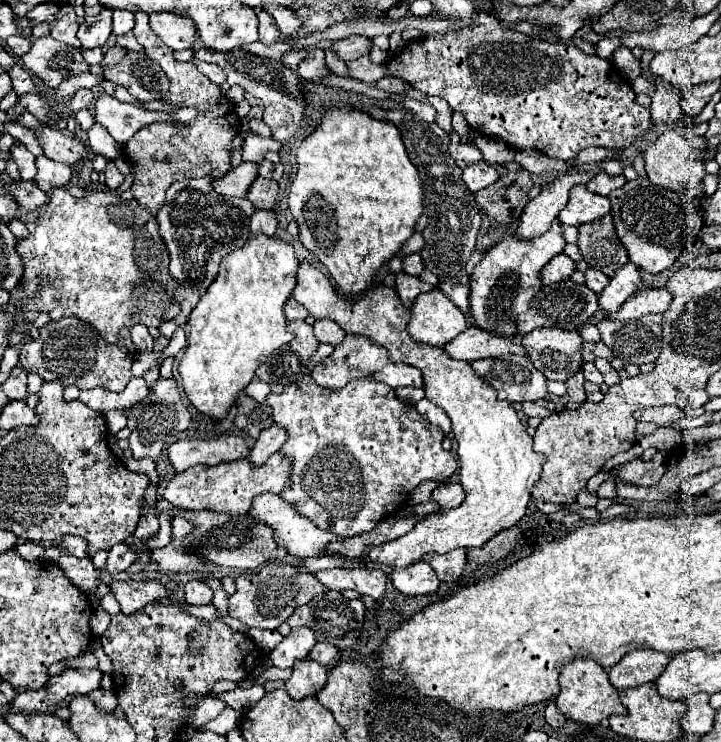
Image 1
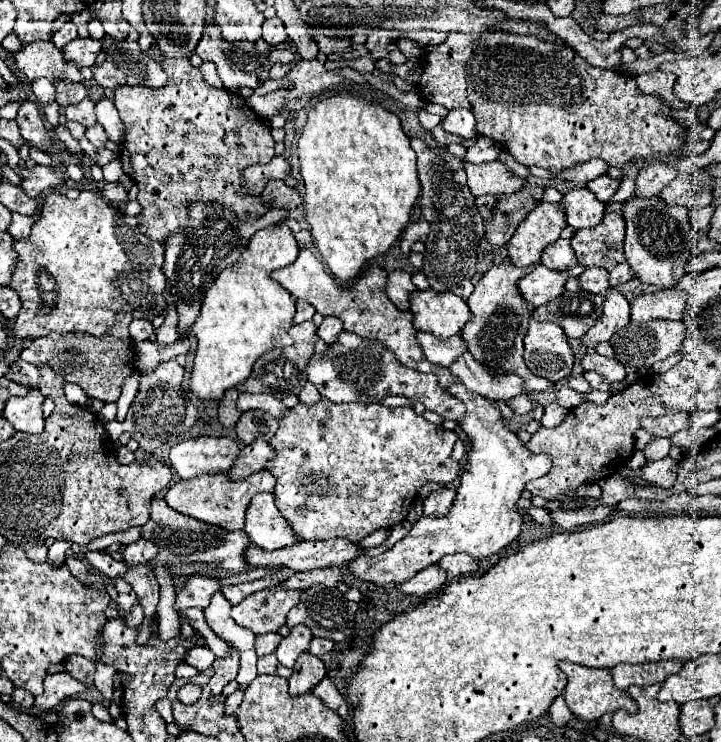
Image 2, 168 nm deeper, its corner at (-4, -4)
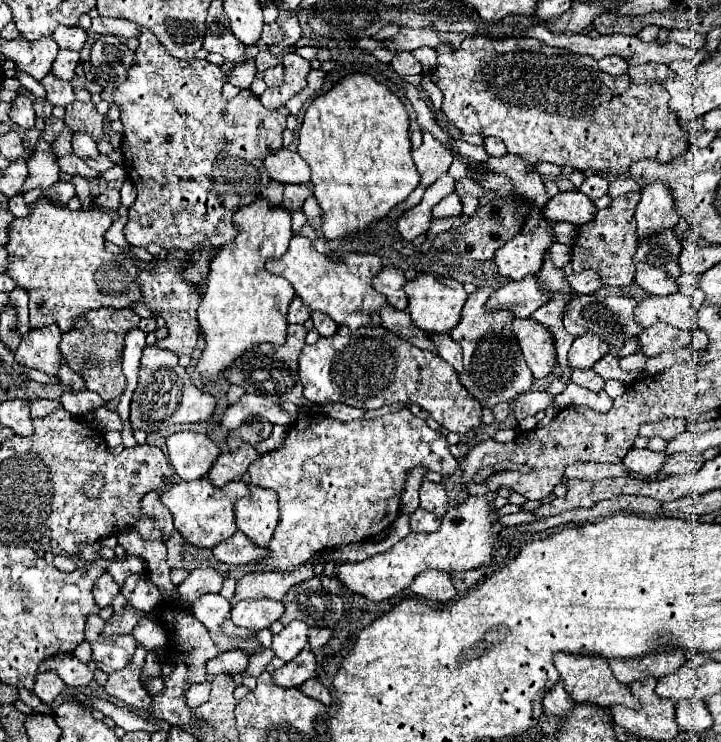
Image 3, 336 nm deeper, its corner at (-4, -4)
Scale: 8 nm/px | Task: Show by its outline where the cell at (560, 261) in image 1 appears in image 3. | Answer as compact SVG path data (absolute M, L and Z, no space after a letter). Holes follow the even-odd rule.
M525 276L519 282L507 282L495 290L487 302L487 308L511 310L517 318L531 318L531 314L549 302L549 294L541 288L537 276Z

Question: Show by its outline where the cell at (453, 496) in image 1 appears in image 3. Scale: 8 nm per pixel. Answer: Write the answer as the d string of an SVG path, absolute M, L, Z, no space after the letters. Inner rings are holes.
M423 478L419 498L421 498L421 506L427 512L431 512L433 516L439 516L439 518L445 516L445 512L447 512L447 492L441 484L433 484L433 482Z

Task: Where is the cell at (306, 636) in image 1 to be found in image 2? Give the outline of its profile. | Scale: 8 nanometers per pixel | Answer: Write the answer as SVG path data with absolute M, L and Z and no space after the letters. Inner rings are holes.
M295 626L287 638L281 640L279 648L275 650L279 662L287 668L295 666L295 660L299 658L299 654L309 650L309 642L311 642L311 630L307 626Z

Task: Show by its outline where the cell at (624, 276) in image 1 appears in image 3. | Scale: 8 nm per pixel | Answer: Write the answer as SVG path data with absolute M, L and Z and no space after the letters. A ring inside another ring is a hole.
M587 332L575 338L569 350L569 366L573 368L591 368L603 354L609 352L609 344L601 336Z

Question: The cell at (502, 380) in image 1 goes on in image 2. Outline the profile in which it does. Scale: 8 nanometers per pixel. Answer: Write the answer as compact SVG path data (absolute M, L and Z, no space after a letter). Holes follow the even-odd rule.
M469 352L459 356L459 360L449 366L449 370L467 386L467 390L491 400L509 400L517 394L523 394L523 382L519 376L495 376L487 372L487 368L481 366Z

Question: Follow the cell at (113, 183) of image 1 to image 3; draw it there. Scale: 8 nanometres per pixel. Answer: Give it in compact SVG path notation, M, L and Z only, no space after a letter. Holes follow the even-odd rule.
M107 188L105 192L101 192L95 202L101 206L101 208L107 208L107 210L117 210L121 206L121 200L119 200L119 190L111 190Z

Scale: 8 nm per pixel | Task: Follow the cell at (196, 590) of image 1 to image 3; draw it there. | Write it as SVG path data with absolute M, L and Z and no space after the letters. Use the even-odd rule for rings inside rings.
M197 568L197 570L191 570L187 580L179 584L179 598L183 602L189 602L193 604L195 600L199 600L203 594L209 594L209 592L219 592L223 586L223 576L213 570L213 568Z

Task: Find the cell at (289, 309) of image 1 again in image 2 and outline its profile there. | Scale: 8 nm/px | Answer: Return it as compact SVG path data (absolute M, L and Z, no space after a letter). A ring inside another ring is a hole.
M297 300L297 314L293 318L293 322L305 322L305 320L311 320L315 314L315 308L311 308L311 304L307 304L305 300Z

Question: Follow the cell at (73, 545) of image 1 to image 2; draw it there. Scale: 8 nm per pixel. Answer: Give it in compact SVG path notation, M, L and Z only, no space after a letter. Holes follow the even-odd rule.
M99 550L99 552L87 552L85 556L87 556L87 560L89 560L101 574L105 574L105 576L109 576L109 578L123 578L125 572L127 572L127 568L125 568L123 562L113 560L113 558L111 558L107 552L103 552L103 550Z

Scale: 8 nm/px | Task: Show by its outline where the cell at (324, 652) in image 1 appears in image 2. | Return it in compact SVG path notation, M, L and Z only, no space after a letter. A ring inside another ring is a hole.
M313 638L311 640L311 646L309 646L309 652L315 654L315 656L323 656L331 648L333 648L333 642L331 640L327 640L327 638Z

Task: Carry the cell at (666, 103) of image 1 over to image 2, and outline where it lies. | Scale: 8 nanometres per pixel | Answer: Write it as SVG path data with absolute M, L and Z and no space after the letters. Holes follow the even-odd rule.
M657 70L657 72L647 72L647 74L637 74L635 82L643 94L659 94L673 108L685 108L685 104L681 104L681 100L673 96L675 76L671 72Z

